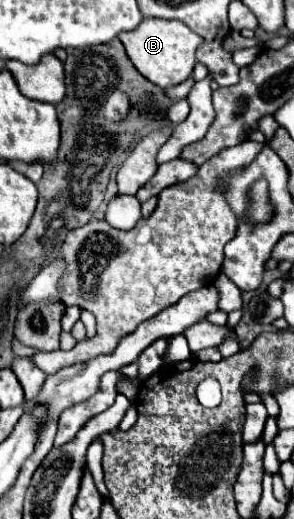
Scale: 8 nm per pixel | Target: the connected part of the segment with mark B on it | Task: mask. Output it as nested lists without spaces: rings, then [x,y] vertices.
[[[143,19],[137,29],[119,33],[119,39],[135,69],[153,85],[163,89],[179,85],[185,79],[189,79],[197,63],[195,49],[201,43],[201,37],[197,37],[197,33],[193,33],[185,23],[165,21],[165,19]]]

